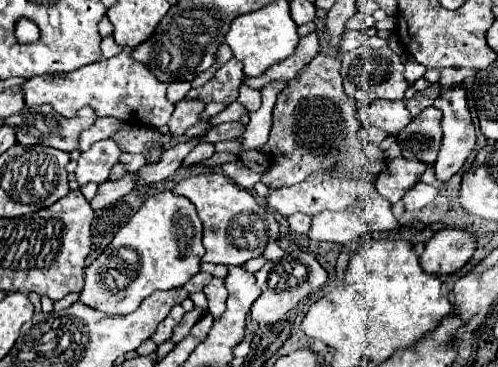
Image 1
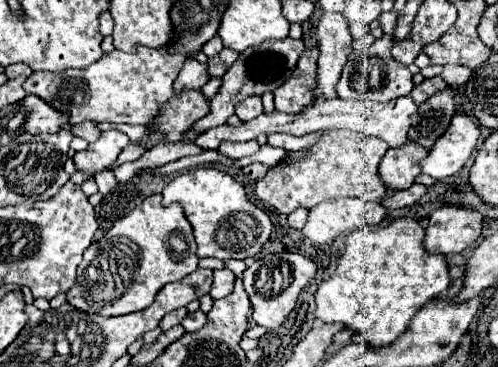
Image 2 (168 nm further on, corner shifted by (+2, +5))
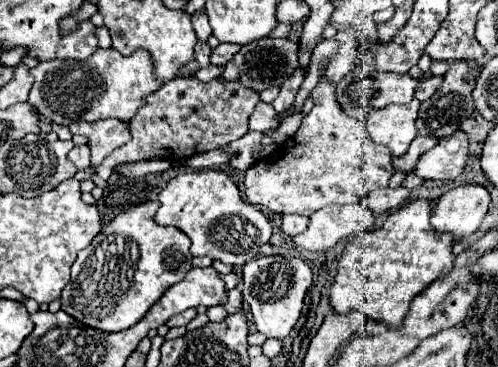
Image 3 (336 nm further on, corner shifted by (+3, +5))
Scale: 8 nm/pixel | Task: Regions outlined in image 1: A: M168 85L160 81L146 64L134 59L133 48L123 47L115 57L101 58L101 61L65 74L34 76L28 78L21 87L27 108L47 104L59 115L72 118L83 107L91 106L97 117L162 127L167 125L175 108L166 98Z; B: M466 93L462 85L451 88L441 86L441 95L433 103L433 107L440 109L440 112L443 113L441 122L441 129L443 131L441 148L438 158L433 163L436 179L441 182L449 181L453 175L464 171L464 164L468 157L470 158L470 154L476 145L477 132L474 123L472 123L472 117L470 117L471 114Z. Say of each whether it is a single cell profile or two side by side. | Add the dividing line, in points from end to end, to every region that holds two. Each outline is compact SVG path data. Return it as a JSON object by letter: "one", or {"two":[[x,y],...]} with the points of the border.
{"A":"one","B":"one"}

